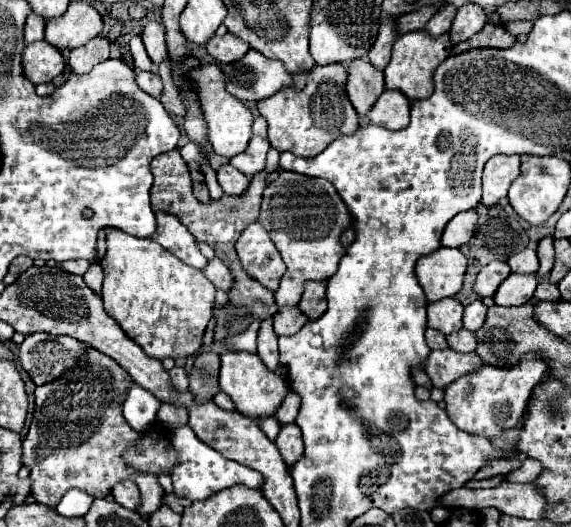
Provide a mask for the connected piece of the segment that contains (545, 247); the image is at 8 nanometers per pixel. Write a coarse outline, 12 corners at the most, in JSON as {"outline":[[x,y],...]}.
{"outline":[[553,237],[539,241],[537,255],[541,263],[537,275],[551,271],[555,251]]}

